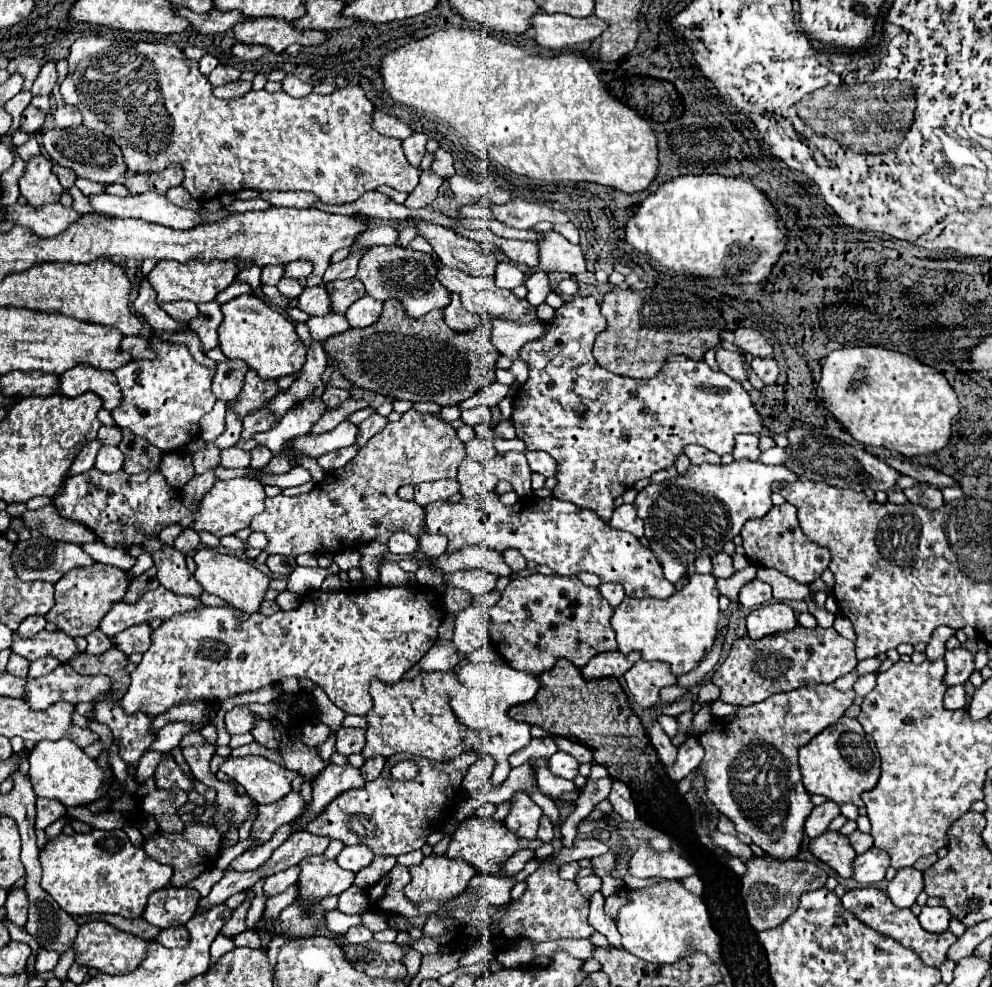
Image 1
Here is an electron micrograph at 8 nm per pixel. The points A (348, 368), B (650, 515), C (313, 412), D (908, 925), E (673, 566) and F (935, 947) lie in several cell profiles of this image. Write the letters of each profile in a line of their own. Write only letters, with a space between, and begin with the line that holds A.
A
B E
C
D F

